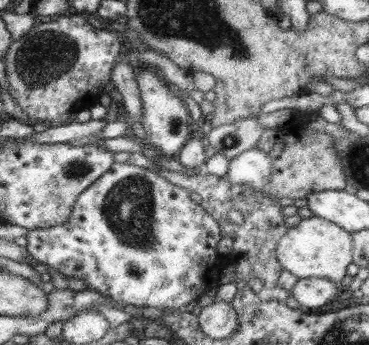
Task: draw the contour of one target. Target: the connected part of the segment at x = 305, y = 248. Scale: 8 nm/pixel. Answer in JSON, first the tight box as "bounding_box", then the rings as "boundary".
{"bounding_box":[277,216,352,282],"boundary":[[[319,216],[304,218],[286,231],[277,246],[278,262],[299,279],[316,277],[330,282],[340,282],[346,276],[346,268],[352,262],[352,234],[340,225]]]}

